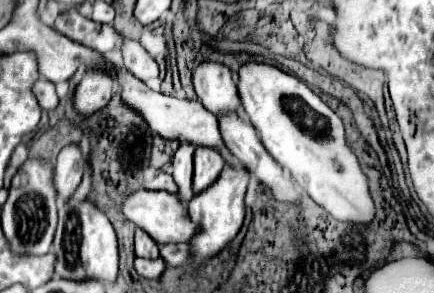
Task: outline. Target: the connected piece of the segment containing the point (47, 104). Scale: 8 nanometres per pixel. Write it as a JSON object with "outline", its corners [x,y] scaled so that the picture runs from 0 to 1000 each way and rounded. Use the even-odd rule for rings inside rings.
{"outline":[[[92,270],[83,290],[78,290],[78,317],[83,317],[83,338],[92,352],[92,365],[101,379],[120,379],[129,372],[134,358],[134,324],[129,324],[129,304],[124,304],[124,283],[106,276],[106,270]]]}

